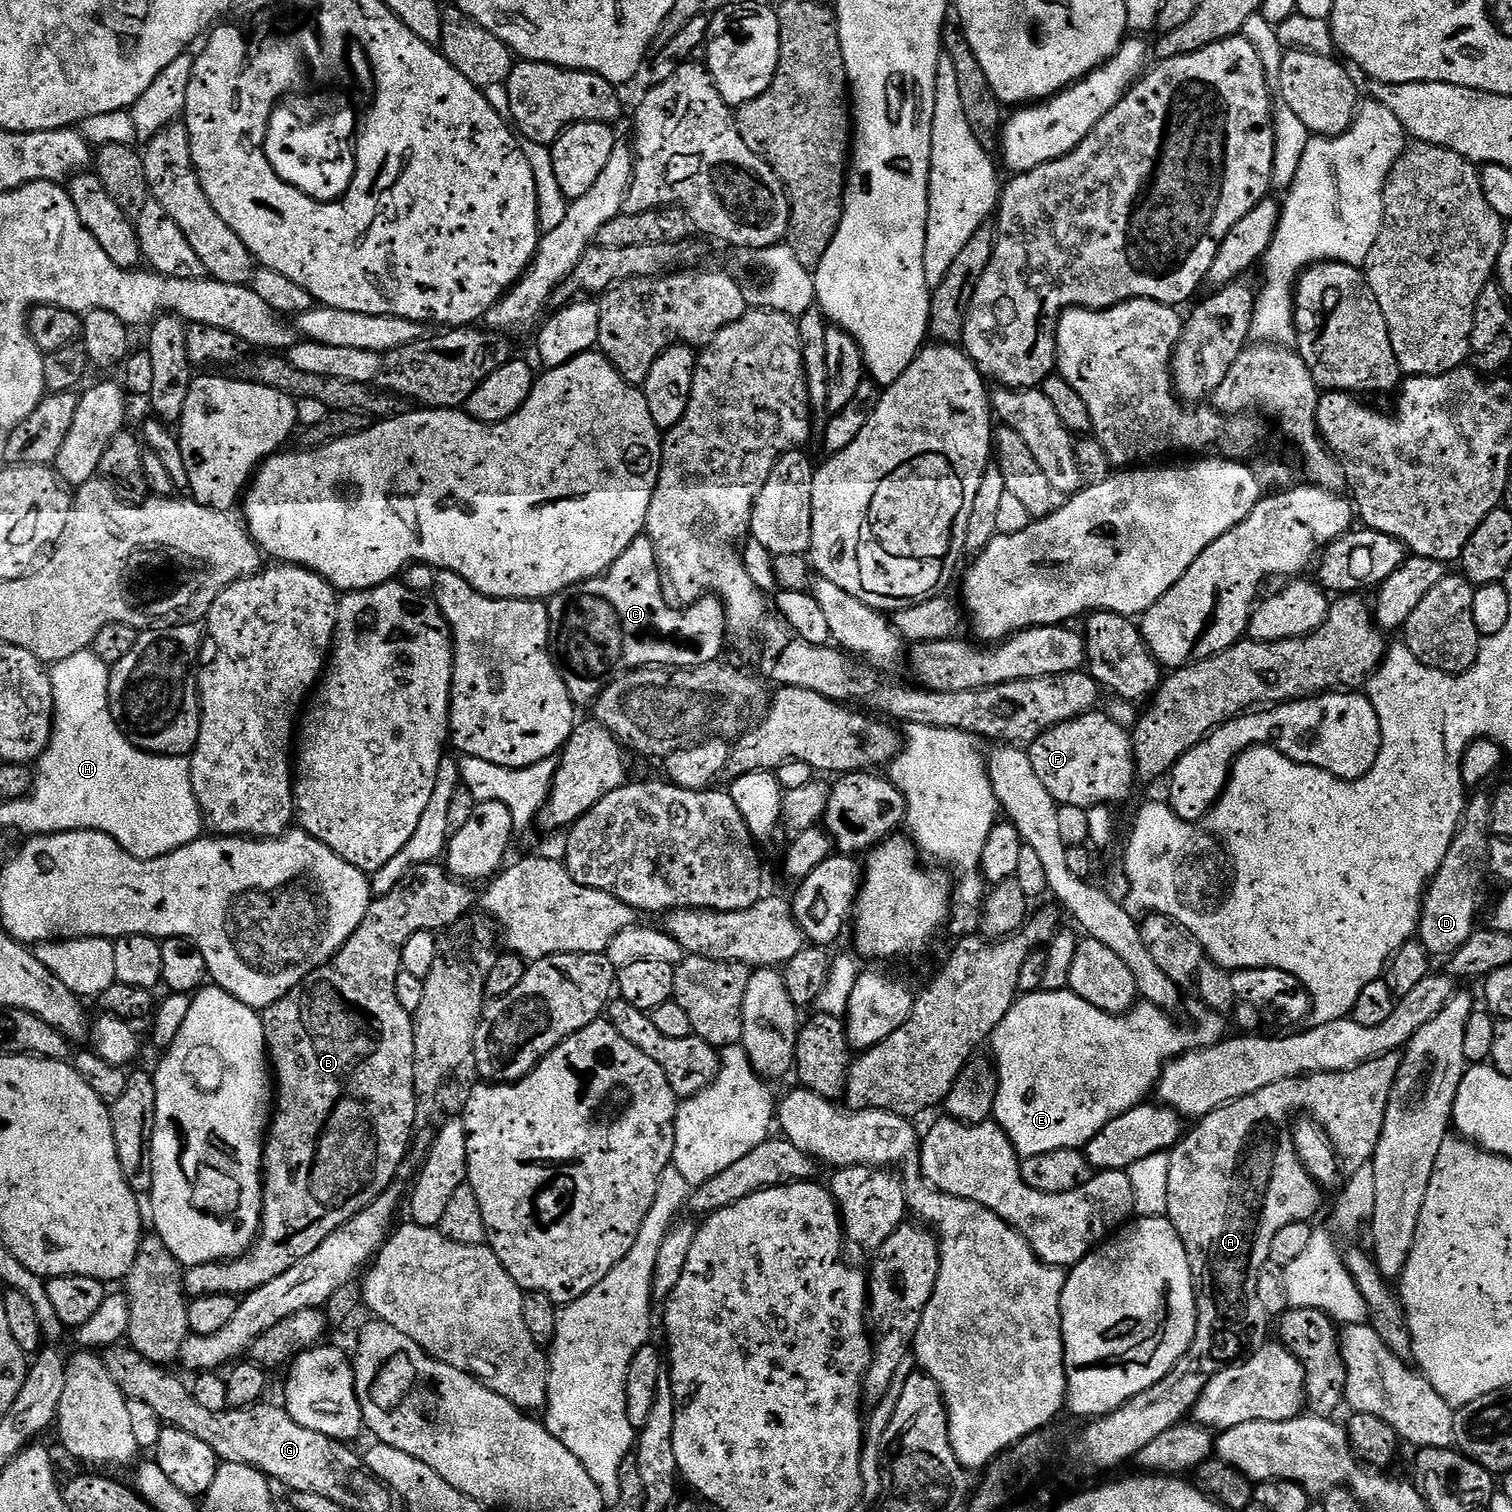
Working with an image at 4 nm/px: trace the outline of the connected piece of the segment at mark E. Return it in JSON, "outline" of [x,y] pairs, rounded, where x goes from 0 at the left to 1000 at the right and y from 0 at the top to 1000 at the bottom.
{"outline":[[[688,655],[675,658],[665,671],[665,673],[663,673],[663,676],[658,680],[655,686],[655,691],[656,690],[657,696],[655,696],[655,698],[657,699],[659,710],[661,714],[660,716],[660,726],[659,727],[657,740],[659,743],[663,745],[663,747],[668,753],[668,755],[672,759],[672,763],[675,766],[683,765],[684,763],[692,763],[697,761],[705,761],[706,759],[716,760],[717,757],[720,754],[724,753],[735,741],[739,739],[742,737],[745,737],[750,731],[757,729],[760,727],[759,722],[761,720],[763,722],[765,719],[767,710],[769,709],[770,704],[773,701],[777,701],[778,699],[782,698],[784,696],[790,694],[792,692],[798,692],[805,690],[810,685],[810,673],[801,668],[796,670],[797,672],[792,676],[791,681],[788,683],[786,680],[780,680],[775,675],[776,673],[771,669],[769,667],[759,663],[752,663],[743,671],[736,671],[726,668],[726,665],[721,665],[721,663],[713,660],[713,657],[710,657],[708,655],[703,655],[704,656],[693,655]]]}

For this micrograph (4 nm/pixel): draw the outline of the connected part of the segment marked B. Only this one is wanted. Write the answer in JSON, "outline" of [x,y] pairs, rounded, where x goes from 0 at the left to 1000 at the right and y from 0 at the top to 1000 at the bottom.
{"outline":[[[288,570],[278,571],[271,575],[267,581],[257,591],[254,593],[249,593],[246,599],[242,602],[242,607],[231,618],[231,620],[222,630],[217,637],[210,642],[208,642],[194,655],[192,655],[184,663],[174,667],[173,674],[175,676],[175,686],[177,690],[177,698],[179,699],[179,706],[181,710],[181,737],[179,741],[179,745],[176,749],[175,755],[175,802],[172,806],[172,817],[169,818],[169,822],[158,831],[157,833],[151,833],[145,836],[134,836],[128,839],[122,839],[122,854],[124,858],[130,860],[137,857],[155,857],[161,858],[165,854],[171,853],[176,848],[181,848],[184,843],[189,843],[192,837],[197,837],[200,832],[205,832],[221,813],[224,813],[231,806],[234,806],[245,795],[247,795],[256,786],[260,785],[262,774],[270,762],[270,756],[272,754],[272,746],[276,745],[275,742],[275,719],[274,718],[274,679],[272,678],[272,670],[266,668],[263,663],[263,644],[266,642],[266,626],[271,623],[273,618],[277,616],[288,616],[296,615],[299,611],[302,611],[306,606],[310,605],[315,597],[315,591],[312,591],[309,584],[302,581],[293,571]]]}

